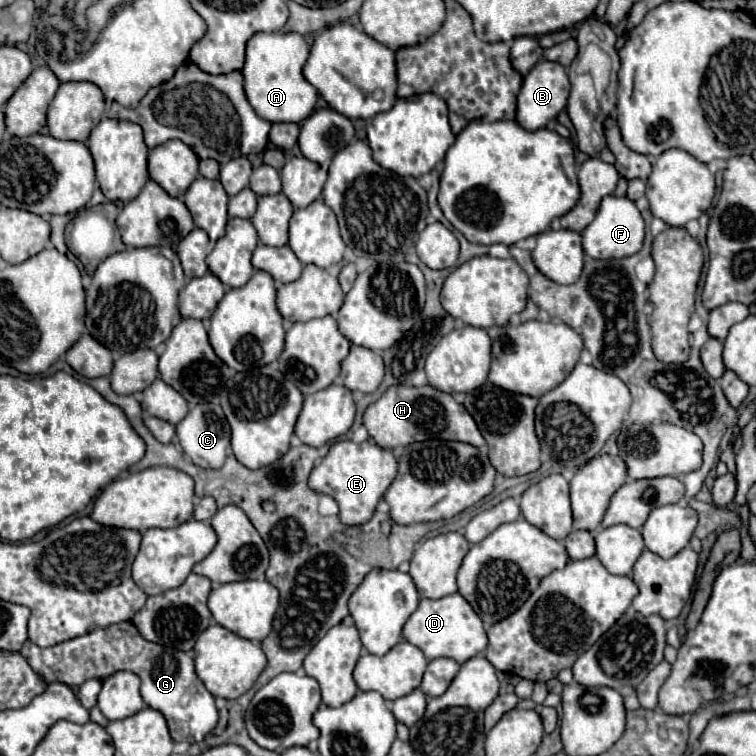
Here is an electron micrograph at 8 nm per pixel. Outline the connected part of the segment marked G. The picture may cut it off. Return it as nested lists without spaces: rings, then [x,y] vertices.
[[[122,621],[122,623],[110,625],[106,629],[96,629],[94,633],[76,637],[76,639],[70,639],[70,641],[64,641],[64,643],[46,647],[46,649],[34,645],[28,639],[22,645],[22,649],[20,649],[20,655],[30,663],[30,667],[36,673],[40,673],[44,677],[44,681],[48,681],[48,683],[60,681],[60,683],[66,683],[68,687],[78,687],[84,681],[92,679],[92,677],[108,677],[108,675],[112,675],[116,671],[132,671],[132,673],[136,673],[142,679],[142,689],[140,691],[142,691],[142,697],[144,697],[146,705],[156,709],[156,711],[160,711],[166,717],[168,727],[170,727],[170,735],[172,735],[174,741],[196,741],[198,743],[218,723],[218,709],[214,705],[214,695],[198,679],[198,675],[194,671],[194,659],[188,653],[184,653],[184,651],[168,649],[168,647],[162,647],[158,643],[146,641],[130,621]]]

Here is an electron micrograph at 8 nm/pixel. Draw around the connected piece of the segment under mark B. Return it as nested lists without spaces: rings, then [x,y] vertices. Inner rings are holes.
[[[538,61],[538,65],[534,65],[534,69],[530,69],[530,73],[524,77],[524,83],[518,95],[516,121],[524,129],[542,129],[550,121],[554,121],[558,113],[566,107],[568,95],[570,95],[570,81],[568,81],[566,69],[554,61]]]

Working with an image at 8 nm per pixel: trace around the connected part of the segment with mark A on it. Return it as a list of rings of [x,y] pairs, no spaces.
[[[256,33],[248,39],[248,43],[246,43],[246,63],[242,67],[244,91],[246,91],[246,97],[248,97],[252,109],[256,111],[258,117],[262,117],[270,123],[282,123],[282,121],[302,123],[306,117],[310,117],[310,113],[316,107],[318,91],[302,75],[302,67],[308,59],[308,53],[310,53],[310,47],[300,33]]]

